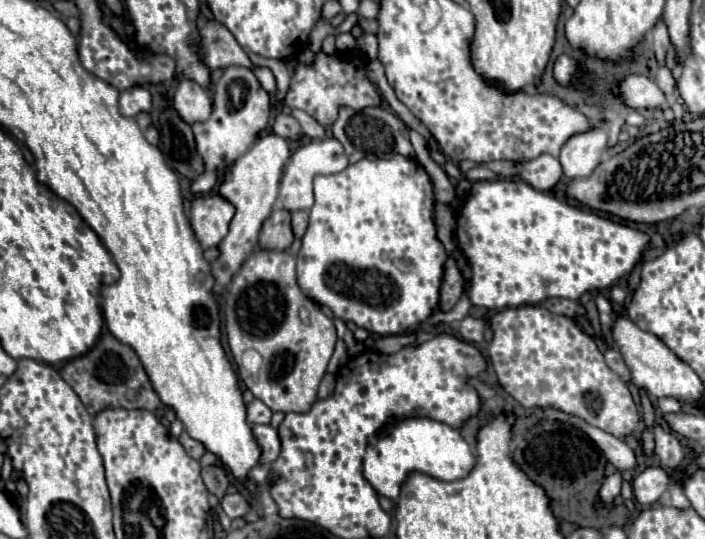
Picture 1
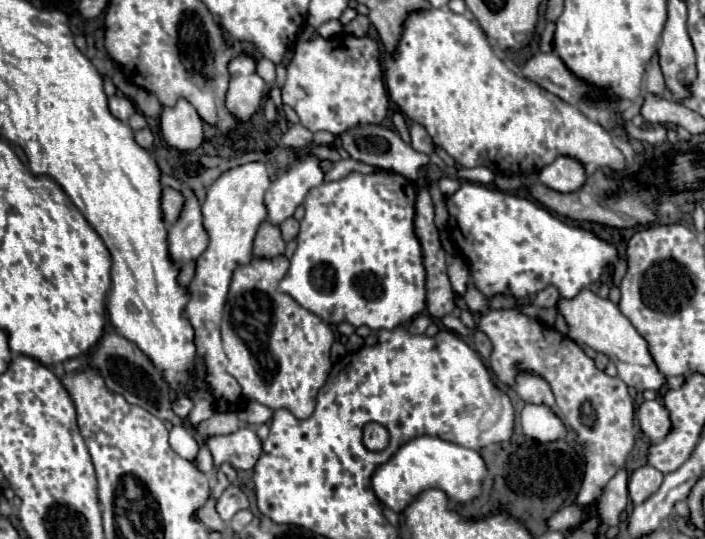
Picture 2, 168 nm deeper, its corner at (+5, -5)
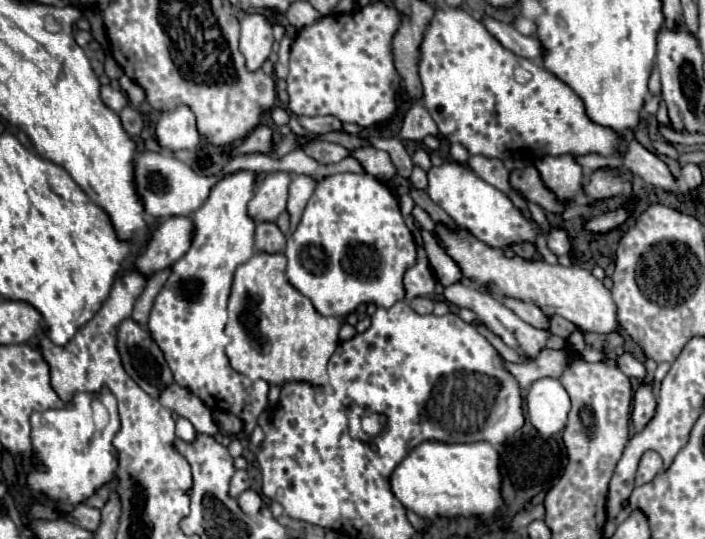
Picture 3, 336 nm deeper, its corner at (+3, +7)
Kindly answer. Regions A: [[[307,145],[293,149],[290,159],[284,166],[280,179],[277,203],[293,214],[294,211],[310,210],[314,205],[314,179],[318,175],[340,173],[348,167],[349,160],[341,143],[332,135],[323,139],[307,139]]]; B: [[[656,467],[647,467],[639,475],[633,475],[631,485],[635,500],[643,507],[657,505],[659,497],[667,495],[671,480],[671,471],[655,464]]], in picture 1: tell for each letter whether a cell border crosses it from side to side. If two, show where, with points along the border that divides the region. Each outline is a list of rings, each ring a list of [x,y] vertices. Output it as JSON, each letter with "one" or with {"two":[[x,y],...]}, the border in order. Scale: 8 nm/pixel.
{"A":"one","B":"one"}

